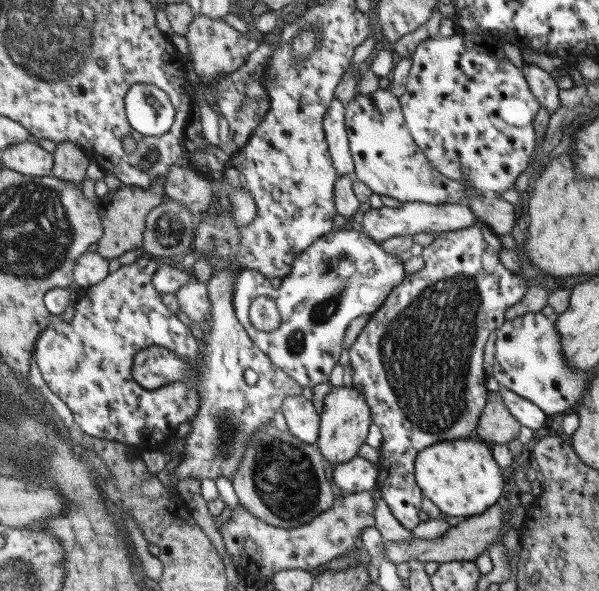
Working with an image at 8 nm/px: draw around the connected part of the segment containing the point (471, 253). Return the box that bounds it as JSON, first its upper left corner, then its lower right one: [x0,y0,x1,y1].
[348,213,526,531]

